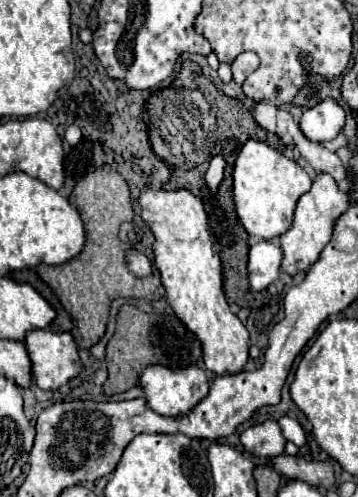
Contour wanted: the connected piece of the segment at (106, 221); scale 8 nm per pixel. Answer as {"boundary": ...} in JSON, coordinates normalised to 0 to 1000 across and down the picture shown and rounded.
{"boundary":[[[307,332],[274,336],[263,348],[223,360],[201,384],[207,416],[235,445],[240,489],[235,501],[179,533],[106,533],[101,549],[112,561],[140,573],[140,581],[168,602],[173,618],[196,630],[207,646],[207,686],[223,702],[257,698],[296,666],[307,610],[324,598],[380,598],[380,602],[447,602],[458,594],[458,577],[447,565],[447,549],[425,545],[425,557],[385,561],[369,553],[346,525],[346,505],[358,493],[335,485],[330,457],[346,445],[374,445],[374,421],[363,400],[363,380],[346,356],[318,344]]]}

